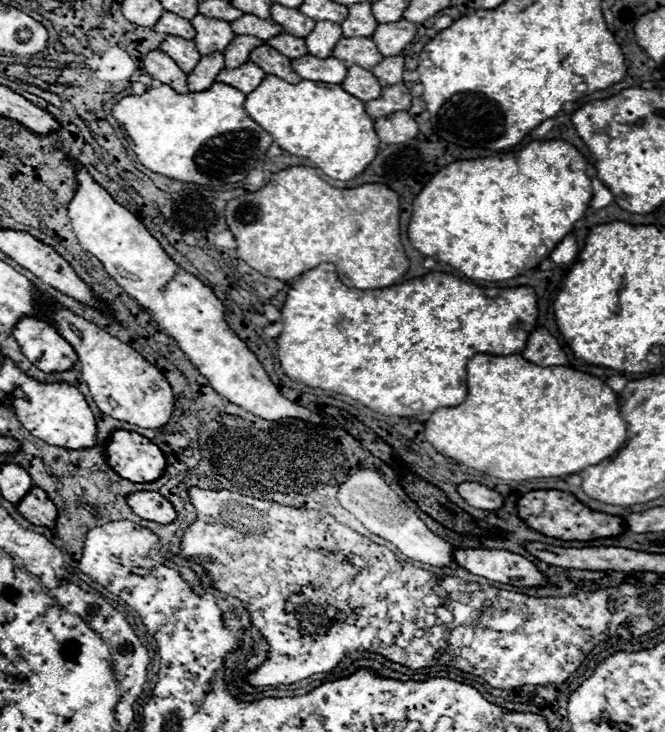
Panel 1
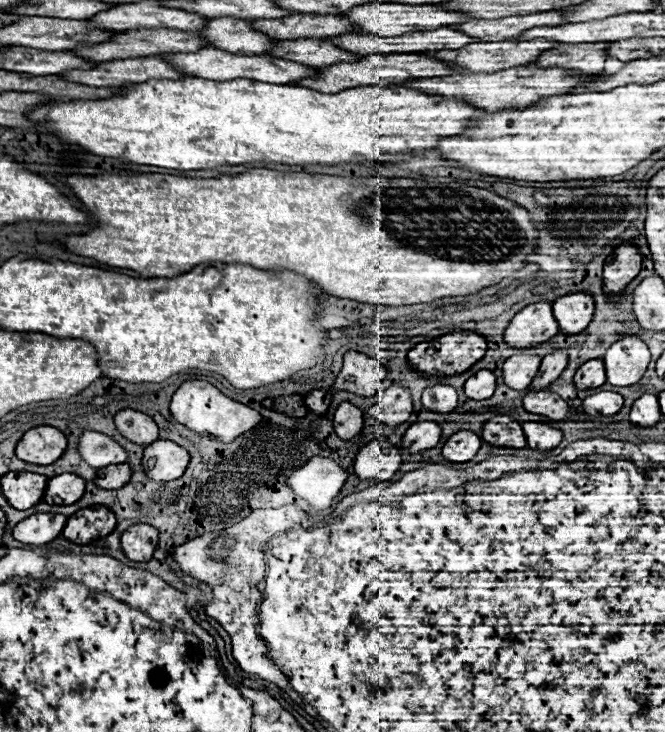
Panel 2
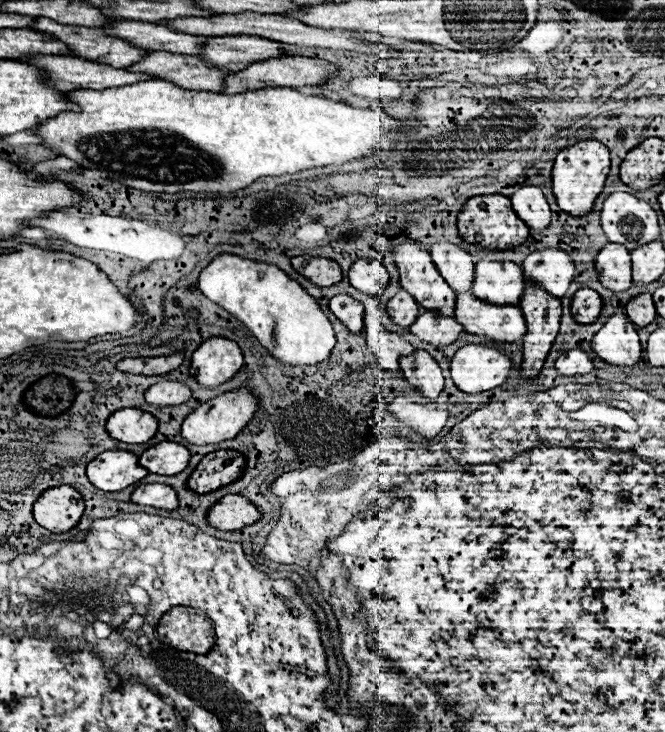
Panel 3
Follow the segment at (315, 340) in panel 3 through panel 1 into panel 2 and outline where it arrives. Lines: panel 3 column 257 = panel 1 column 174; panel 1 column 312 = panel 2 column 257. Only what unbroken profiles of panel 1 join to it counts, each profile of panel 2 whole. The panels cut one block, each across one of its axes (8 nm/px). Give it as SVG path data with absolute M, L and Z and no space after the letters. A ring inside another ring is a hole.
M188 380L174 392L172 402L170 402L170 414L176 422L184 424L188 430L192 430L200 436L216 438L220 442L236 440L238 436L242 436L244 432L254 428L262 418L256 410L230 400L218 388L214 388L212 384L202 382L202 380Z

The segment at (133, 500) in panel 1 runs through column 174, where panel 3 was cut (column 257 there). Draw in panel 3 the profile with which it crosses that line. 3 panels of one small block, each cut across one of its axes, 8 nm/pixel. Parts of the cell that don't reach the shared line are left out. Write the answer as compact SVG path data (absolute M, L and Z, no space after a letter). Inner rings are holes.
M228 494L208 510L208 524L216 530L230 532L254 524L256 520L260 520L260 516L260 510L256 510L256 506L246 498L242 498L240 494Z

